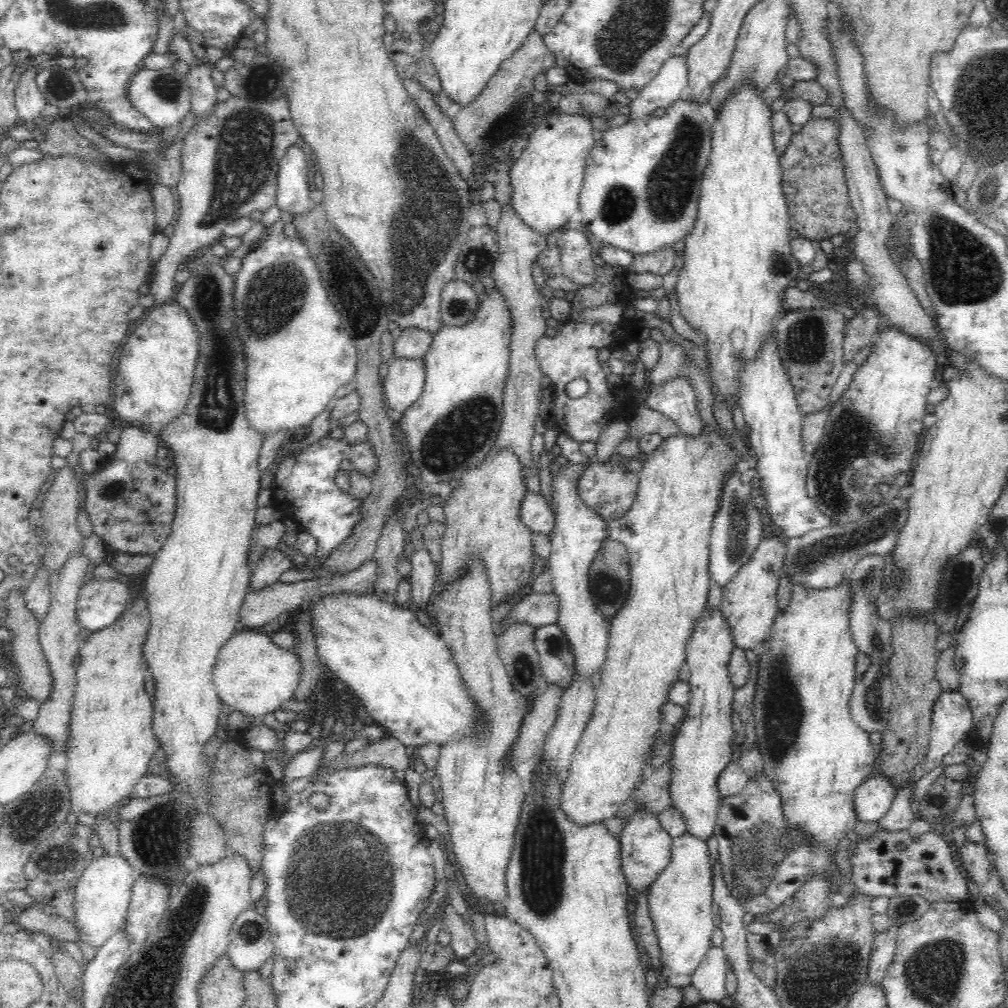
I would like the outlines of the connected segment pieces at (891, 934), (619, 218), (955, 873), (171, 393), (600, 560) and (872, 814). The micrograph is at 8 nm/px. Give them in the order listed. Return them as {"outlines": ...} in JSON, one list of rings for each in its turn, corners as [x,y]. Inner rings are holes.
{"outlines":[[[[893,926],[880,934],[875,934],[867,973],[867,982],[870,985],[881,985],[883,982],[896,952],[898,930],[898,926]]],[[[683,53],[671,56],[661,66],[656,78],[639,91],[639,95],[635,100],[624,101],[632,111],[629,122],[604,131],[602,138],[596,141],[592,147],[589,157],[586,159],[582,188],[580,188],[580,192],[578,192],[578,213],[575,221],[579,221],[579,223],[584,225],[588,232],[591,232],[592,238],[600,240],[601,245],[614,246],[619,250],[630,252],[633,256],[648,256],[648,254],[654,254],[654,252],[658,252],[658,250],[662,250],[662,248],[666,248],[666,246],[674,246],[677,242],[680,242],[680,240],[684,242],[685,238],[692,232],[696,222],[698,203],[701,195],[702,175],[711,153],[714,120],[710,117],[705,105],[694,103],[691,99],[691,95],[687,94],[688,83],[689,68],[687,57],[684,56]],[[662,108],[665,109],[664,115],[653,118],[652,113],[656,109]]],[[[907,830],[880,831],[872,837],[864,837],[860,842],[854,842],[854,856],[851,858],[852,876],[856,891],[869,897],[914,896],[933,902],[966,903],[969,889],[960,871],[954,864],[952,852],[948,846],[948,837],[935,834],[934,830],[912,839]]],[[[171,301],[155,305],[148,309],[139,320],[136,329],[128,338],[126,344],[120,346],[120,362],[118,373],[114,378],[114,410],[118,412],[118,424],[140,425],[156,432],[178,418],[188,404],[195,366],[198,360],[198,333],[186,309],[177,302]]],[[[602,540],[594,560],[588,566],[591,598],[610,621],[624,604],[630,589],[627,548],[620,542]]],[[[874,773],[868,777],[854,792],[856,820],[864,823],[879,822],[889,811],[897,791],[882,775]]]]}

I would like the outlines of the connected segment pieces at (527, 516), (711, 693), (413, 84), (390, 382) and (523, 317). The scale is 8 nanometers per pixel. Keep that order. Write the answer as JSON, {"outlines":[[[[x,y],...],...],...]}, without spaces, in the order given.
{"outlines":[[[[526,492],[520,505],[521,522],[530,528],[532,533],[550,535],[555,528],[555,516],[541,494]]],[[[705,609],[697,620],[693,633],[686,643],[686,662],[691,668],[689,685],[691,688],[690,702],[684,707],[686,717],[682,718],[678,736],[673,743],[672,765],[670,768],[670,806],[678,809],[684,823],[686,823],[686,833],[707,841],[715,832],[717,823],[717,808],[721,802],[718,795],[718,787],[716,780],[718,774],[722,772],[725,764],[735,758],[732,756],[730,749],[730,741],[733,740],[735,732],[730,721],[730,712],[732,712],[732,696],[735,687],[730,684],[728,679],[728,660],[730,660],[730,652],[734,648],[732,643],[732,635],[730,635],[730,627],[726,625],[724,617],[720,615],[720,609]]],[[[404,78],[402,79],[402,85],[404,85],[409,99],[416,102],[427,122],[430,123],[430,127],[434,129],[444,152],[448,155],[448,159],[452,161],[454,169],[458,170],[462,179],[468,180],[473,174],[474,158],[468,153],[466,145],[460,141],[456,129],[452,127],[451,114],[450,116],[444,116],[436,105],[432,93],[424,89],[418,81]]],[[[392,359],[383,381],[387,408],[403,413],[420,396],[424,386],[423,359]]],[[[510,202],[504,205],[501,210],[501,217],[497,226],[497,241],[499,244],[499,256],[493,266],[493,272],[490,274],[489,284],[498,289],[498,293],[504,297],[508,313],[510,313],[510,356],[509,356],[509,370],[506,378],[504,392],[503,392],[503,419],[502,424],[496,439],[496,446],[494,451],[500,454],[502,450],[510,450],[518,458],[521,465],[521,474],[524,482],[529,480],[531,472],[531,442],[535,435],[535,422],[539,416],[538,408],[541,398],[541,384],[543,372],[535,357],[536,341],[545,336],[544,332],[547,329],[546,321],[542,317],[544,308],[542,305],[542,294],[536,289],[534,279],[532,278],[532,262],[537,260],[537,257],[546,250],[548,243],[546,236],[534,231],[534,229],[526,226],[526,223],[518,217],[516,211],[512,209]]]]}

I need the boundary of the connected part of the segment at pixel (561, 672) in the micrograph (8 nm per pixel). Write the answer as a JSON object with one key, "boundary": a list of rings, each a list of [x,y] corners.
{"boundary":[[[556,623],[534,628],[534,644],[547,682],[566,689],[574,674],[574,655],[566,635]]]}

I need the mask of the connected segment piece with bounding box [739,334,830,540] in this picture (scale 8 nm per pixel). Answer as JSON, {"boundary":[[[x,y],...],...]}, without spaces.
{"boundary":[[[772,334],[767,336],[765,345],[761,346],[757,357],[748,363],[743,371],[739,372],[740,396],[739,404],[743,411],[745,422],[750,426],[749,448],[757,459],[757,475],[762,483],[762,497],[766,500],[765,507],[770,513],[772,522],[782,531],[785,540],[802,537],[812,531],[821,530],[830,524],[830,520],[818,511],[816,503],[806,491],[808,466],[804,460],[804,446],[802,445],[801,420],[802,414],[798,411],[798,403],[794,397],[792,383],[788,379],[788,373],[782,367],[780,355],[776,353],[776,343]]]}

